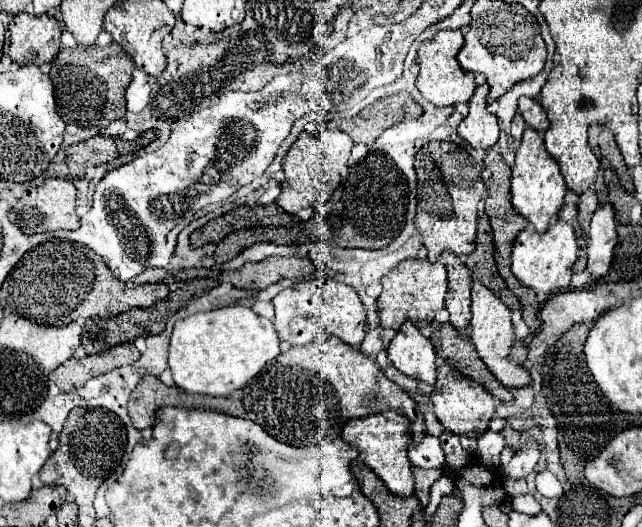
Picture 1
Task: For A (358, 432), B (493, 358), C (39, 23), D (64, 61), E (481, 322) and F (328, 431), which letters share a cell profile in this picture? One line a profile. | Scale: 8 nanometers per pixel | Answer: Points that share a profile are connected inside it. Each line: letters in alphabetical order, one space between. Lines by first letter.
A
B E
C
D
F

